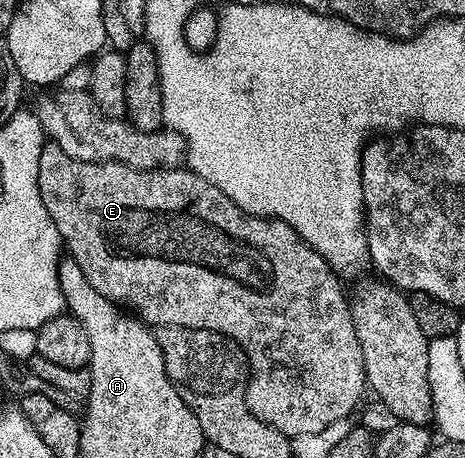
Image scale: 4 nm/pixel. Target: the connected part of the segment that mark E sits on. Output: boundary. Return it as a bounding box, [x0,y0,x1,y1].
[38,141,368,437]

